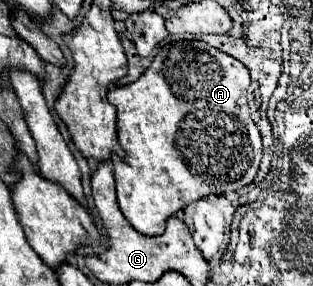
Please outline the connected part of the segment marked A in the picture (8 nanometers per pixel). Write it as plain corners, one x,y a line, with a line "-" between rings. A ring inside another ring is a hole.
178,40
178,42
168,42
164,44
158,54
154,56
152,64
146,68
146,72
132,84
126,84
126,86
118,86
118,88
112,88
108,92
108,100
116,106
116,118
118,118
118,140
120,140
120,146
122,150
126,152
124,158
120,158
118,154
112,154
112,164
114,164
114,176
116,176
116,190
118,190
118,204
120,204
120,210
124,214
124,218
140,232
140,234
146,234
146,236
158,236
164,232
164,224
166,224
166,218
174,216
178,210
186,208
186,204
190,202
196,202
204,196
210,196
210,194
224,194
224,192
230,192
230,190
238,190
246,184
250,184
250,178
248,174
250,172
256,172
252,174
254,178
258,176
258,166
260,166
260,160
262,160
262,138
260,138
260,130
256,128
254,120
250,118
250,108
246,106
246,90
248,90
248,68
244,68
242,62
238,62
236,58
220,52
218,48
212,48
212,54
208,52
206,48
206,42
198,42
198,40
-
238,176
246,176
248,182
242,182
242,178

